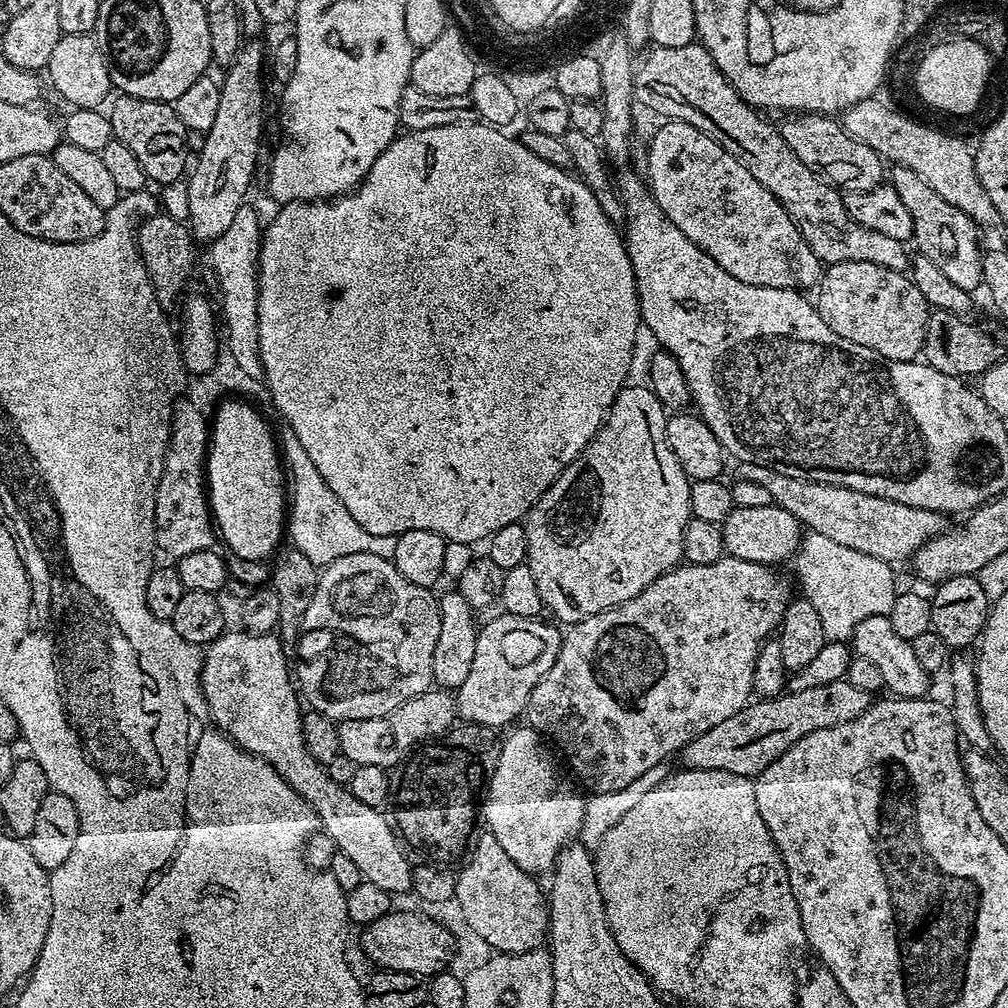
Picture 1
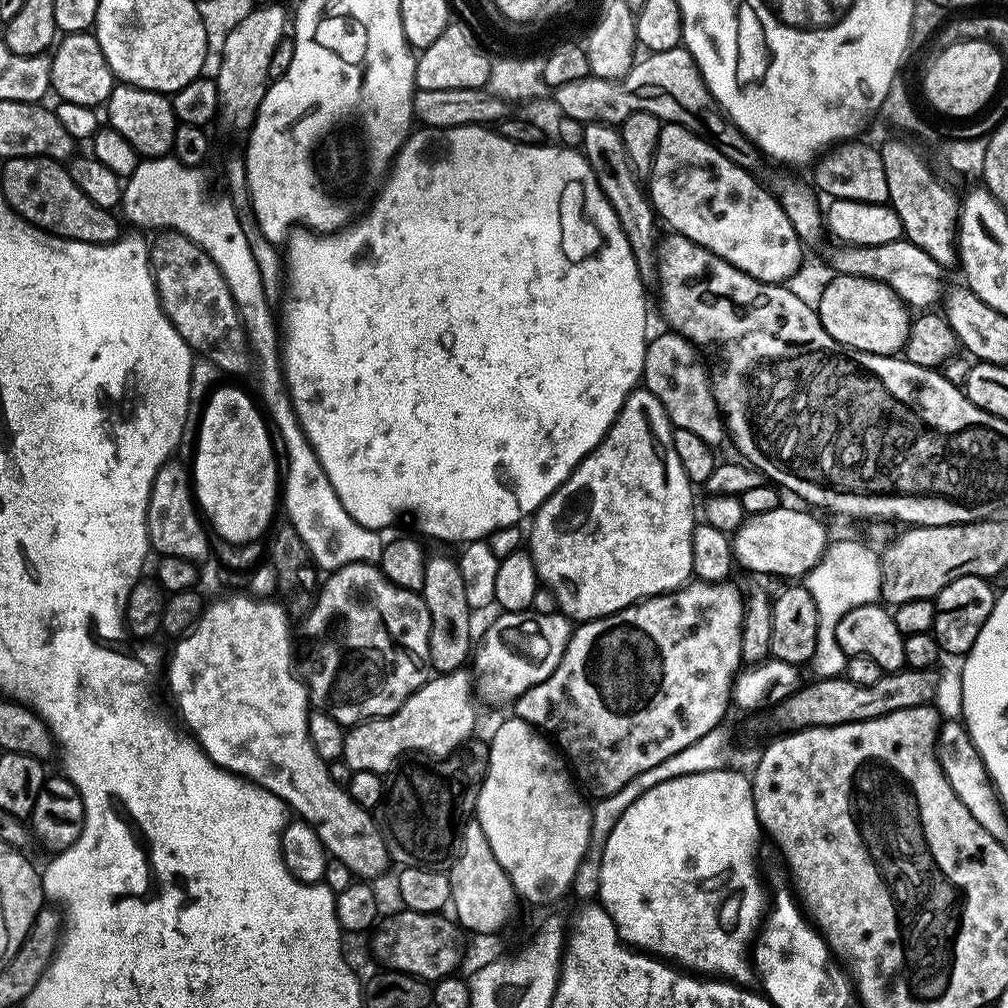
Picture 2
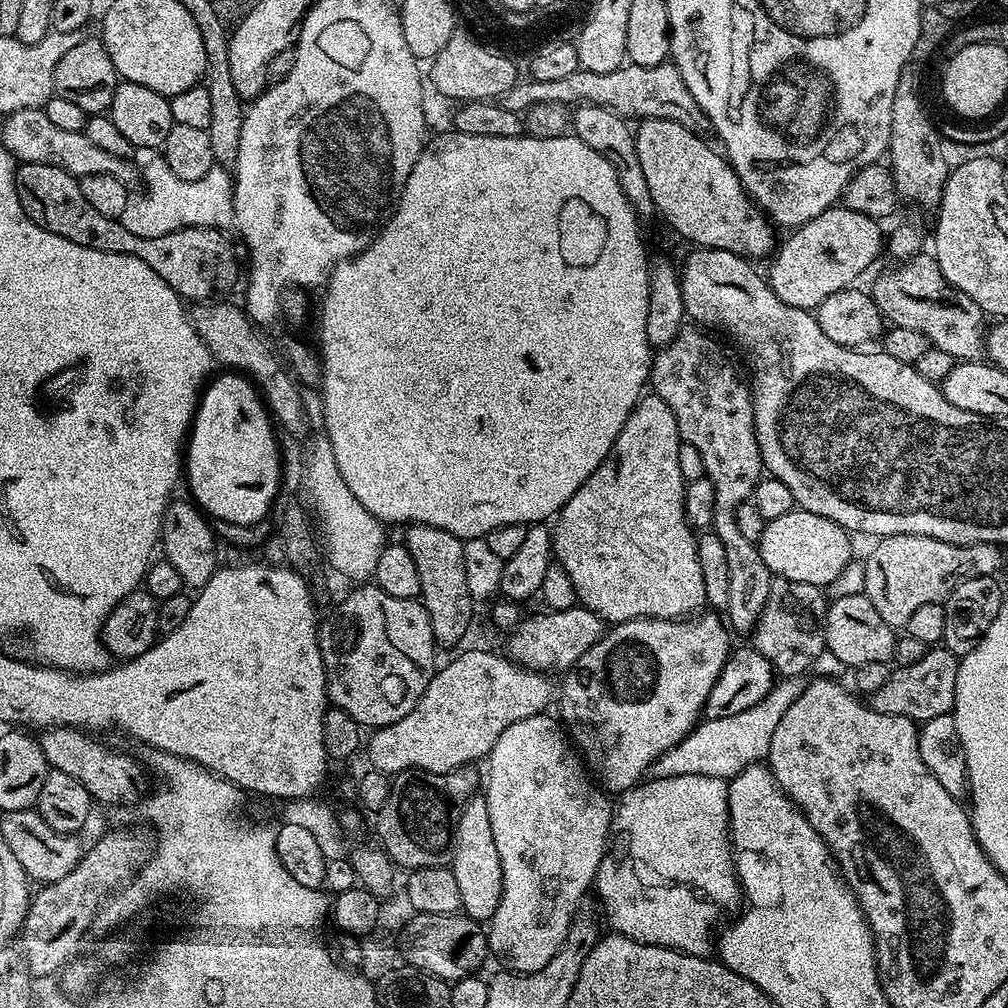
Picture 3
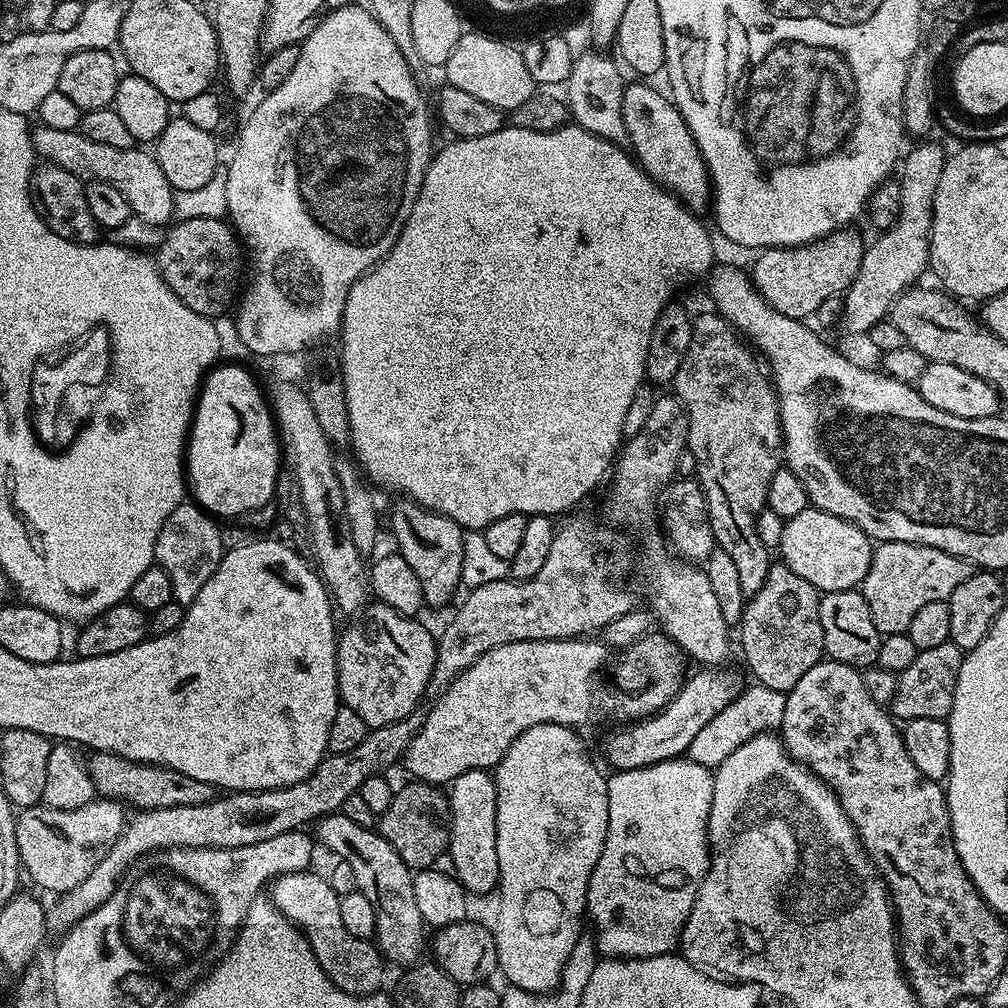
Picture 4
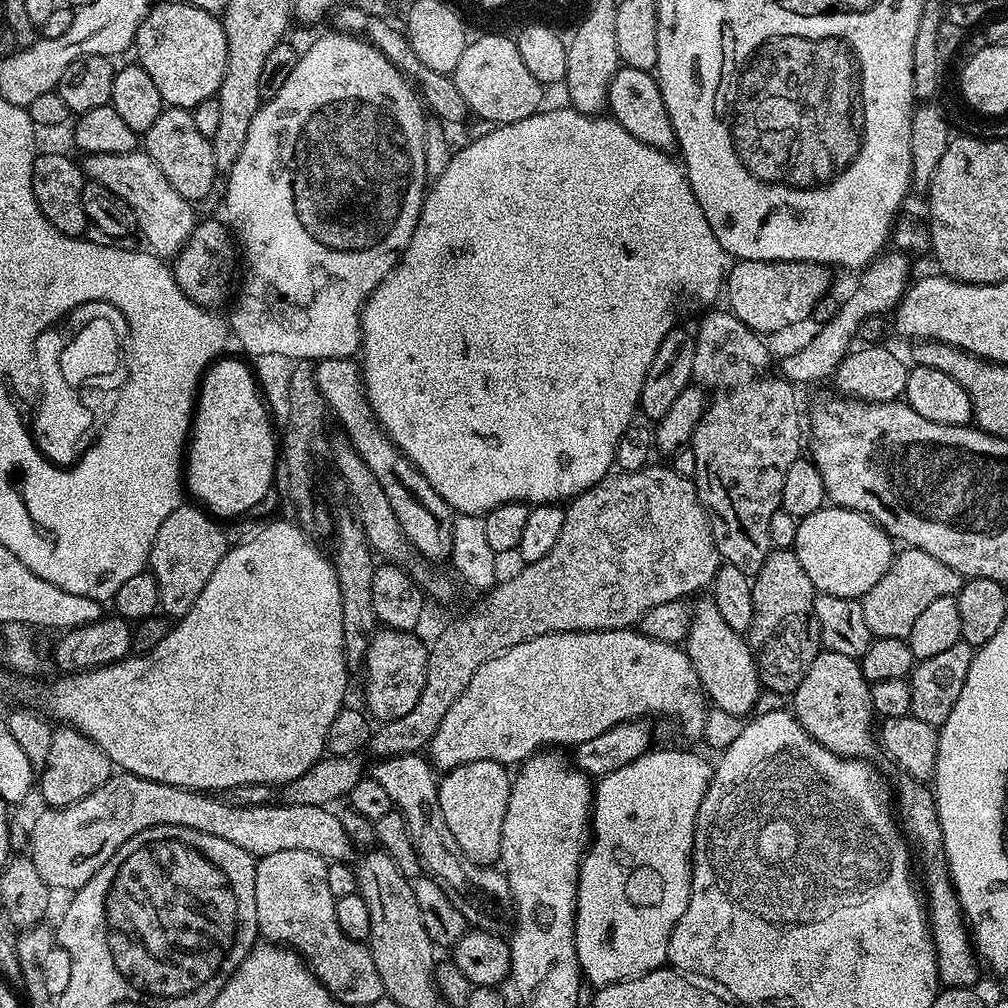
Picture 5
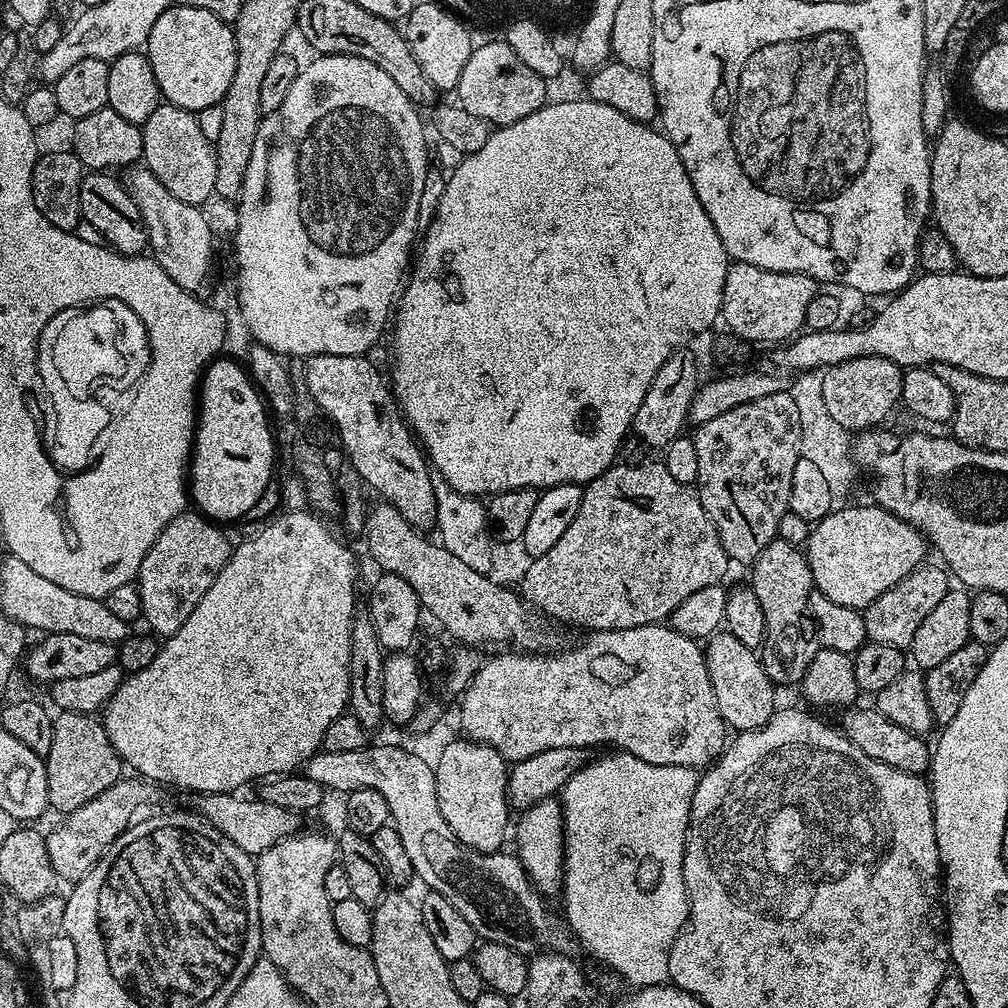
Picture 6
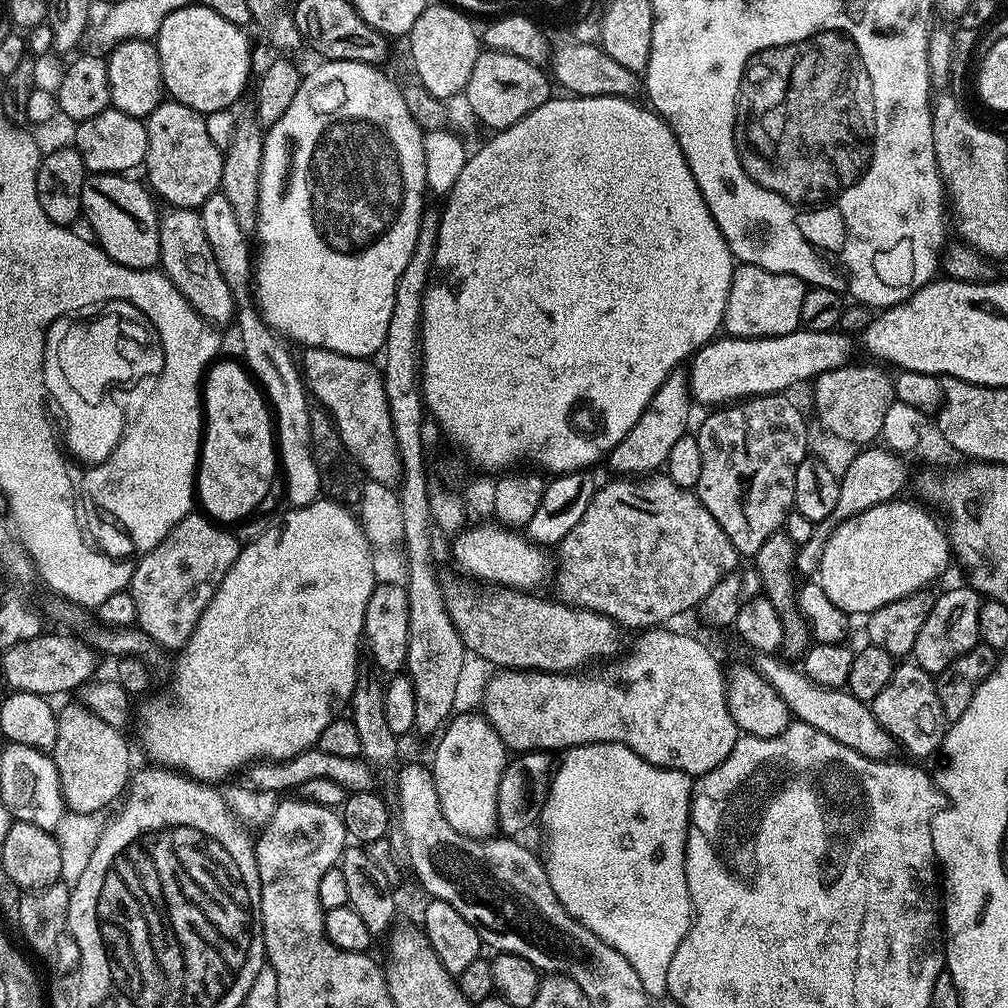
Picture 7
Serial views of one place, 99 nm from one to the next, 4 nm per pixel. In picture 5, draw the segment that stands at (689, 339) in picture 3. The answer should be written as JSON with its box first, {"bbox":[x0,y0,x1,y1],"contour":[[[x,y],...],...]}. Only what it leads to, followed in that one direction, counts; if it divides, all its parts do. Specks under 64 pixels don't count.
{"bbox":[690,310,802,578],"contour":[[[731,310],[723,311],[709,311],[709,316],[701,322],[700,329],[695,329],[694,332],[696,345],[692,375],[695,383],[706,386],[711,396],[707,401],[704,417],[694,430],[690,447],[694,450],[696,459],[696,493],[702,506],[708,511],[708,521],[721,561],[738,566],[738,570],[752,578],[762,562],[766,562],[772,548],[770,518],[775,512],[781,511],[780,495],[786,470],[790,470],[790,466],[802,456],[800,404],[796,401],[797,389],[787,380],[764,380],[764,375],[768,372],[768,348],[760,341],[763,340],[761,333],[747,328]]]}

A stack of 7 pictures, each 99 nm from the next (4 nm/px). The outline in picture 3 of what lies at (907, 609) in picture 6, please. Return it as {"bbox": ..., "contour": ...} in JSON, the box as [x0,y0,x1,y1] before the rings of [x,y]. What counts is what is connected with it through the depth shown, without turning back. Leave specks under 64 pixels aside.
{"bbox":[863,534,1001,630],"contour":[[[898,534],[886,536],[875,541],[876,544],[864,565],[863,595],[874,602],[874,610],[878,610],[882,622],[886,622],[893,630],[903,629],[910,622],[910,614],[918,610],[918,606],[939,604],[948,599],[956,585],[970,578],[996,576],[1000,568],[1001,549],[994,544],[951,544],[938,538],[919,536],[918,534]]]}

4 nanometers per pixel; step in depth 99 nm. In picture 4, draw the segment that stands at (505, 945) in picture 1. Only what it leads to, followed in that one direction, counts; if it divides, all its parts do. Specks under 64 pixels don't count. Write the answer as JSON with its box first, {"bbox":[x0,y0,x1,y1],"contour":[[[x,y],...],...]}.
{"bbox":[446,768,500,897],"contour":[[[482,768],[466,770],[466,774],[452,781],[446,795],[450,817],[447,855],[452,856],[451,871],[465,892],[473,897],[484,896],[487,892],[495,893],[500,883],[500,871],[498,870],[498,794],[493,773]]]}

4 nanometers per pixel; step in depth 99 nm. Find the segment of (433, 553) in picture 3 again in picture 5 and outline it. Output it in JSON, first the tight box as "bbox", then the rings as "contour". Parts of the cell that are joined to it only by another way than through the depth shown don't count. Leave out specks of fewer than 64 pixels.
{"bbox":[316,358,454,561],"contour":[[[330,358],[329,360],[319,361],[316,364],[316,381],[318,382],[318,390],[323,394],[324,403],[330,409],[331,415],[333,412],[340,419],[341,426],[339,427],[342,429],[342,432],[348,437],[357,454],[366,462],[366,466],[370,468],[371,473],[378,478],[378,483],[382,486],[382,493],[386,494],[387,501],[390,502],[390,509],[394,510],[394,515],[398,518],[398,523],[412,548],[425,561],[447,561],[452,554],[452,523],[454,513],[448,507],[448,503],[436,493],[434,486],[430,486],[430,482],[426,482],[424,475],[402,455],[400,449],[393,444],[392,439],[385,434],[376,417],[372,415],[372,408],[368,404],[368,396],[364,393],[361,365],[352,358]]]}

